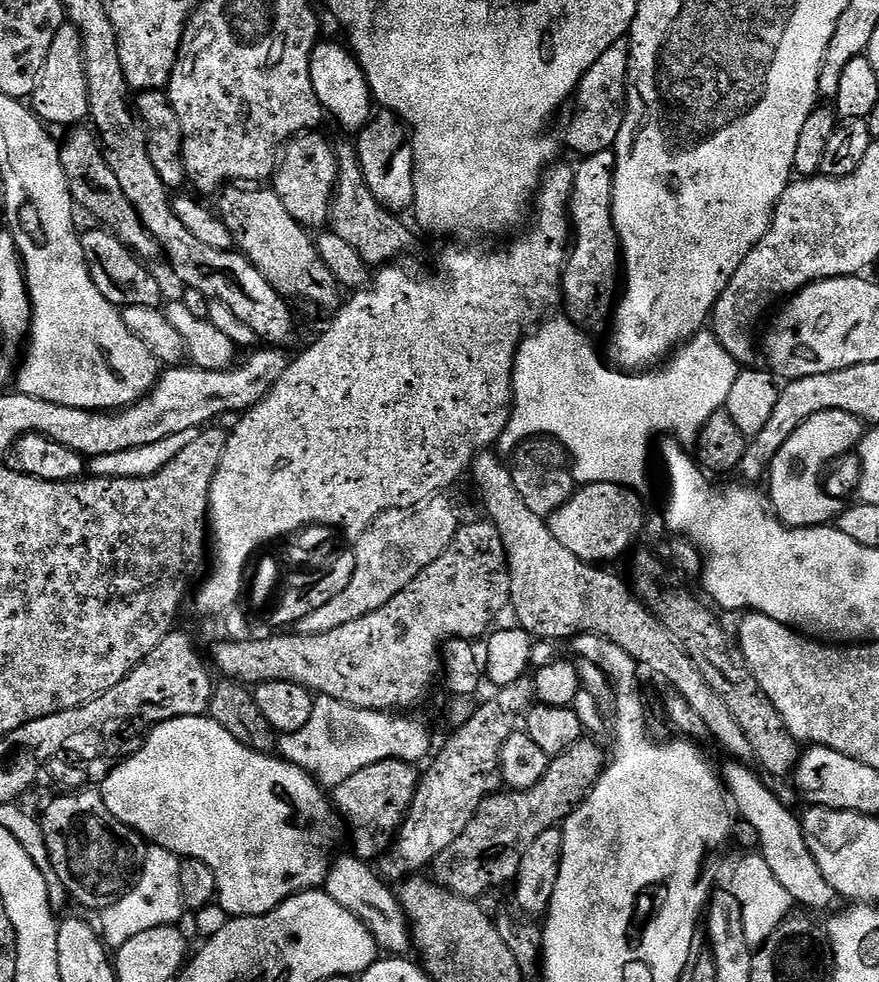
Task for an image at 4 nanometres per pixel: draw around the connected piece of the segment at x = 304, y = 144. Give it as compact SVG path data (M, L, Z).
M320 134L297 136L283 153L274 177L274 191L282 198L286 210L290 210L292 217L309 230L319 229L329 223L334 211L334 193L340 179L340 158L337 149L332 149L332 144L326 137L316 135Z

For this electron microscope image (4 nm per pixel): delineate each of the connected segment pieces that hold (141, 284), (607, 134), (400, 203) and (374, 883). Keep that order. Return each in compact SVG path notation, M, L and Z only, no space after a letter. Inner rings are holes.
M92 228L88 233L85 231L80 237L84 247L84 256L88 260L88 269L92 272L98 290L102 290L106 299L117 306L137 304L160 308L165 300L164 288L160 285L159 278L143 264L145 261L132 248L120 240L115 232L100 228Z
M627 39L619 40L580 79L580 87L574 93L576 117L568 128L568 144L581 157L615 149L624 132L624 111L628 108L628 88L634 84L632 50Z
M380 110L373 115L371 123L362 129L359 129L358 136L360 141L354 144L354 151L360 157L360 169L364 172L366 182L378 198L378 202L390 211L397 214L403 213L403 208L411 209L416 202L416 151L412 145L413 137L410 135L410 129L403 116L396 115L391 110Z
M354 854L335 857L334 863L328 872L326 891L332 898L348 910L356 913L376 938L376 943L388 954L404 954L407 948L414 944L413 930L410 927L409 918L400 904L400 897L395 891L387 888L385 877L379 871L376 872L367 860L360 860Z

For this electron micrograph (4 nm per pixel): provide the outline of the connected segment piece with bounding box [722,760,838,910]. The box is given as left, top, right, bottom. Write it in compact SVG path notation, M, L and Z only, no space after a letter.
M736 760L730 762L732 763L722 770L722 779L732 795L732 800L736 804L737 813L741 816L741 819L743 821L746 819L759 833L758 838L763 848L760 850L760 854L764 857L767 865L770 866L770 870L774 871L774 876L786 888L795 903L799 905L802 903L810 908L818 908L820 910L832 907L836 900L838 901L837 890L822 874L821 868L817 864L817 858L809 848L803 821L798 816L795 816L752 769L742 765L745 763Z

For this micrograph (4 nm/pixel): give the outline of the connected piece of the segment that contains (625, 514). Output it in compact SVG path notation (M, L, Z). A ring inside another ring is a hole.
M598 482L597 484L586 484L577 487L576 493L566 501L558 510L554 510L554 514L547 517L548 529L550 534L554 534L554 538L558 538L558 542L562 542L562 546L566 546L566 550L570 550L570 554L574 554L578 558L588 561L590 564L599 565L601 562L608 562L604 560L616 560L623 552L628 552L632 548L632 543L639 538L644 532L644 504L640 501L641 493L639 491L623 488L620 484L607 484L606 482Z

